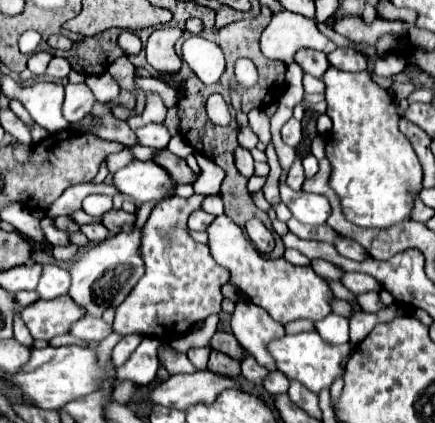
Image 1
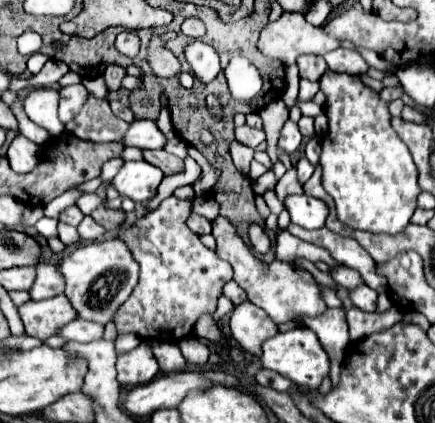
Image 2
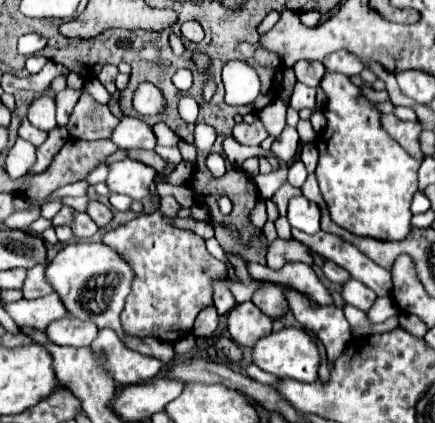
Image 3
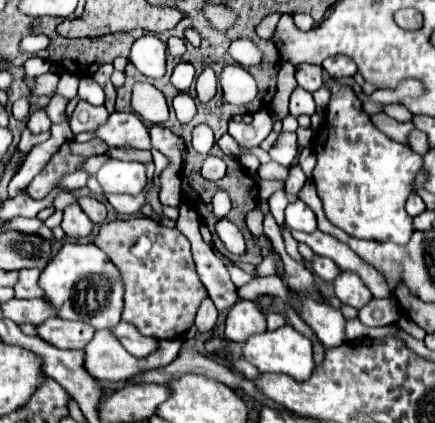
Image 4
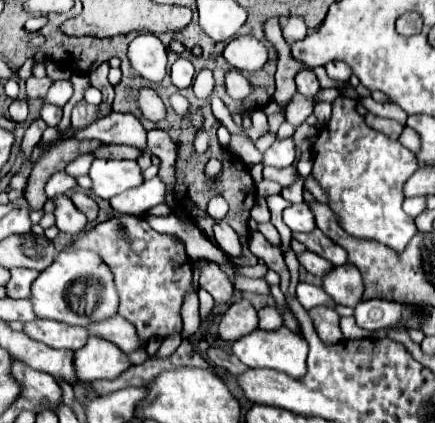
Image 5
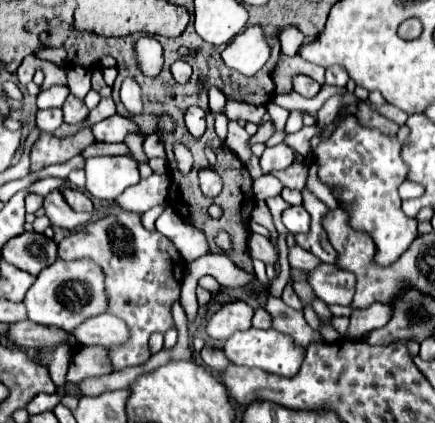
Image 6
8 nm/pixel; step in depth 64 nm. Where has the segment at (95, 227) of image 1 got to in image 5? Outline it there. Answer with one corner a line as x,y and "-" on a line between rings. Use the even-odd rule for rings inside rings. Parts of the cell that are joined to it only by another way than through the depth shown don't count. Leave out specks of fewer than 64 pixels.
58,194
52,198
56,208
54,208
54,216
56,216
56,228
68,234
80,234
82,230
86,230
88,226
88,218
84,216
66,194

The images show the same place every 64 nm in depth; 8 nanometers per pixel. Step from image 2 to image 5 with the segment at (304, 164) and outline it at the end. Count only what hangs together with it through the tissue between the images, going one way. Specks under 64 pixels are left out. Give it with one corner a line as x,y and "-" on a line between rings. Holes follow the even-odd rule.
292,184
292,186
288,186
288,188
282,188
282,196
284,196
288,202
292,202
292,204
304,202
304,198
302,198
302,184

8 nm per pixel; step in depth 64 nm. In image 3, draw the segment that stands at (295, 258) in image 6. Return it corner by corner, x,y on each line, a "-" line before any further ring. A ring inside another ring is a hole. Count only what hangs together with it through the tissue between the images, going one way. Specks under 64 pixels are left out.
324,260
324,264
322,264
322,274
324,274
328,280
338,282
338,284
344,284
344,282
350,278
350,274
344,272
344,268
340,268
338,264
334,264
332,260

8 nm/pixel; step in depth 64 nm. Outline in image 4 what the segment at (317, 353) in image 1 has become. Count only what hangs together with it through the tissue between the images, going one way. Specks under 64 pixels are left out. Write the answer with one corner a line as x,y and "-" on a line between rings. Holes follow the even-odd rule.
288,324
274,332
262,332
262,334
250,336
242,346
242,356
250,364
254,364
260,372
280,372
280,374
292,376
294,380
308,380
314,366
312,342

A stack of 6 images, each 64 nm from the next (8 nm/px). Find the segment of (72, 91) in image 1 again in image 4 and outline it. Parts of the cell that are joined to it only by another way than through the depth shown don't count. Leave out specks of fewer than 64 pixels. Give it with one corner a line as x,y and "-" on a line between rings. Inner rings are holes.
52,96
50,104
46,106
46,112
48,112
48,118
54,124
58,124
58,122
62,122
66,118
66,112
64,112
66,110
66,104
68,104
68,100
64,100
60,96

